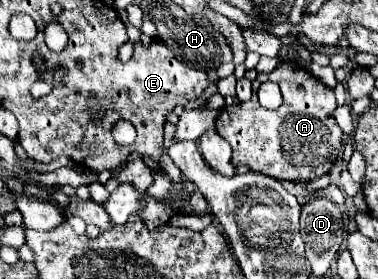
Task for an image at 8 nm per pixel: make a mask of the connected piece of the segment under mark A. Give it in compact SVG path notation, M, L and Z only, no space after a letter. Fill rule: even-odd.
M282 62L274 72L258 74L252 82L252 98L248 102L220 108L216 130L232 146L234 166L248 166L278 180L310 182L328 174L340 154L344 134L334 120L336 106L332 88L304 68ZM266 80L274 80L282 90L284 102L278 110L266 110L258 102L256 92Z

